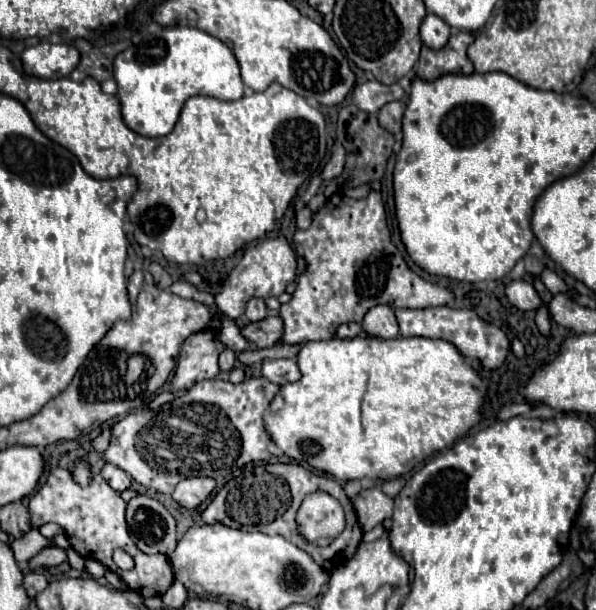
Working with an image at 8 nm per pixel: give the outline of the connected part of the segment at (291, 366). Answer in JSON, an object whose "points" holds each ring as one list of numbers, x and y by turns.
{"points":[[269,359,261,367,261,375,271,383,291,383,299,379,299,369,295,359]]}

